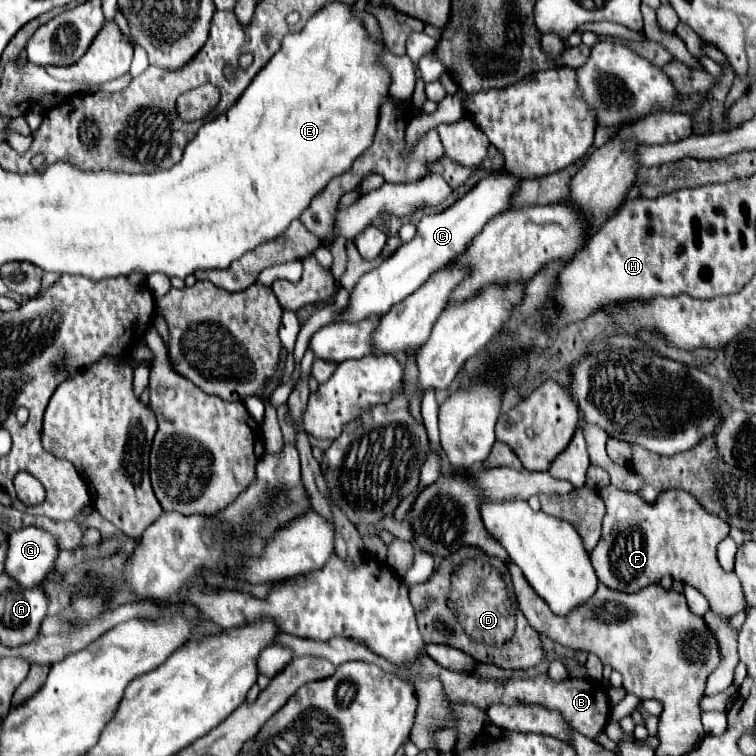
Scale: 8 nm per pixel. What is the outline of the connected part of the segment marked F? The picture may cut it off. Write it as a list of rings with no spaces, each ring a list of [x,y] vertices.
[[[608,484],[600,490],[600,496],[606,502],[606,518],[602,538],[590,552],[590,560],[604,586],[638,592],[648,584],[658,584],[662,576],[670,576],[700,590],[722,618],[732,618],[746,608],[738,576],[724,572],[716,558],[716,548],[730,528],[718,516],[706,512],[688,492],[664,490],[656,502],[644,502],[640,496]]]

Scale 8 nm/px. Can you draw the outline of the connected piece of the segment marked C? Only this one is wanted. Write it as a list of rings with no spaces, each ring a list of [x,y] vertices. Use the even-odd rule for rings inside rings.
[[[490,174],[488,178],[480,180],[464,198],[460,198],[454,206],[440,214],[424,216],[418,222],[418,232],[414,240],[402,244],[390,258],[386,258],[378,268],[366,272],[354,290],[350,292],[348,306],[338,314],[336,322],[362,322],[370,316],[382,316],[386,314],[392,304],[402,302],[406,296],[410,296],[416,288],[420,288],[428,276],[442,268],[442,264],[456,258],[460,252],[464,252],[466,244],[482,230],[482,226],[496,214],[510,210],[510,198],[516,190],[518,178],[512,174]]]

